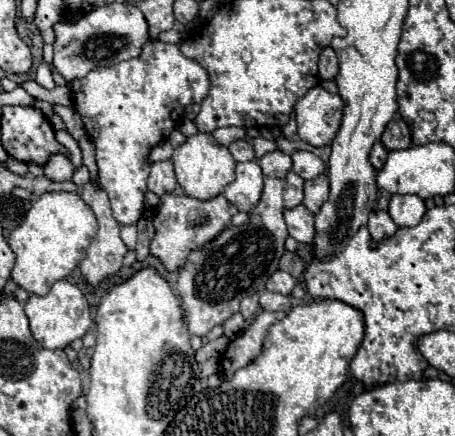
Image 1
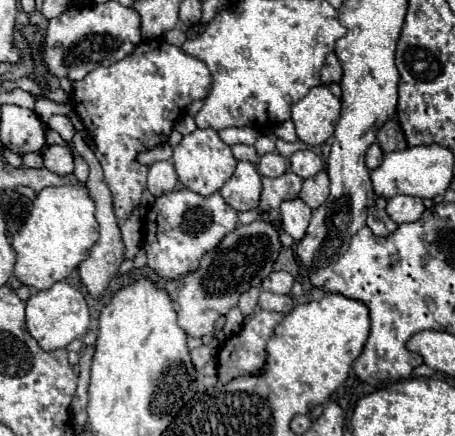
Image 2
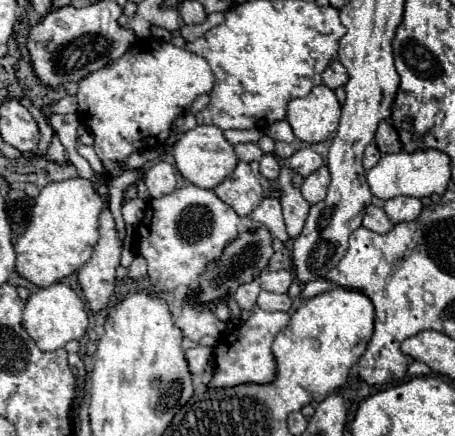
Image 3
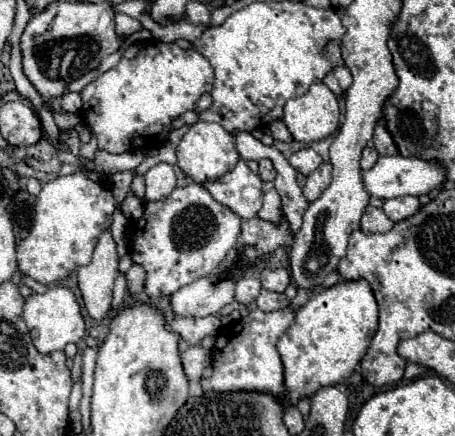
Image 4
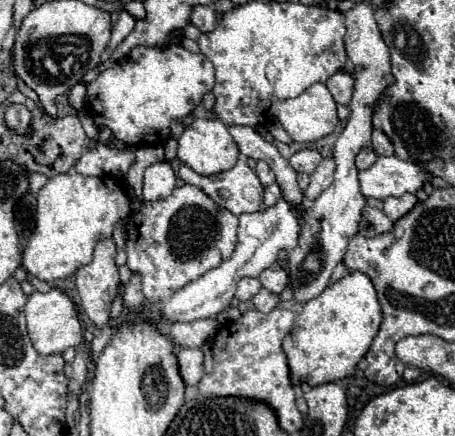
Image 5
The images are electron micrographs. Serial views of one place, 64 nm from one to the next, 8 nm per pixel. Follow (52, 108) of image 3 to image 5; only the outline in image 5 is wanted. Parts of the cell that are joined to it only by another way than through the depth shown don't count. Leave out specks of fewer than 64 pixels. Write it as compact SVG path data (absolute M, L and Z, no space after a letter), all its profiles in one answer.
M76 84L76 86L68 92L68 104L70 104L76 112L80 112L80 110L84 109L88 104L86 100L84 100L84 96L86 96L86 86Z

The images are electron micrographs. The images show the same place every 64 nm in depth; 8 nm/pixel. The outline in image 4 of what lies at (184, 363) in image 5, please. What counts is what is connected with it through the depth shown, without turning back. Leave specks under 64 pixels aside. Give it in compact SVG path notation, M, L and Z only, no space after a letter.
M190 346L186 352L182 352L182 364L188 380L198 380L202 370L210 364L210 350L202 346Z

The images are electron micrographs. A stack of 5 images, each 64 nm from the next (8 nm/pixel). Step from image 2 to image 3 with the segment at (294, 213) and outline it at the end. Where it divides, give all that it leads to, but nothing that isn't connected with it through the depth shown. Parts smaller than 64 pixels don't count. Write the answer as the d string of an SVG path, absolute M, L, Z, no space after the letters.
M280 160L280 166L282 166L282 172L278 176L278 190L280 190L280 204L282 204L282 212L284 212L284 222L286 222L286 230L288 230L288 236L290 238L296 238L300 236L304 224L306 224L306 218L308 218L308 212L310 212L310 204L300 196L300 190L292 186L290 178L292 178L292 172L284 166L284 162Z

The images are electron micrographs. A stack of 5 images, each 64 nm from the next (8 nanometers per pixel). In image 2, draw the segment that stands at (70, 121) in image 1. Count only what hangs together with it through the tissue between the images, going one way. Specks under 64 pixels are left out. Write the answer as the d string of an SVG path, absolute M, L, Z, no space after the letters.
M76 112L68 114L68 118L72 120L72 126L74 126L74 148L76 148L76 152L78 152L78 154L88 162L88 166L90 166L90 176L88 176L88 180L86 180L86 188L88 188L88 192L90 192L94 204L96 204L96 220L98 220L98 224L100 224L100 238L98 238L98 242L92 246L88 258L86 258L84 262L80 262L78 272L80 272L80 280L84 282L84 286L88 288L88 292L90 292L94 298L98 298L98 296L104 292L104 288L108 286L110 278L118 272L118 268L120 268L120 264L122 264L122 260L124 260L124 242L122 242L122 238L120 238L118 220L116 220L114 210L112 210L112 194L110 194L108 186L106 186L104 180L102 180L102 168L100 168L98 160L94 158L92 150L84 144L84 138L82 138L84 126L80 124L80 118L76 116Z

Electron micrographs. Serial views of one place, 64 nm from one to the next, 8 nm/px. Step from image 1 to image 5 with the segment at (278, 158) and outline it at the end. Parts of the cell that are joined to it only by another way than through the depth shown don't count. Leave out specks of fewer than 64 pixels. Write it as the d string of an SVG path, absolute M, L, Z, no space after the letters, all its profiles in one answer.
M264 160L258 162L258 166L256 166L256 174L258 174L262 186L270 186L270 184L274 182L274 172L272 172L272 168L270 168Z

